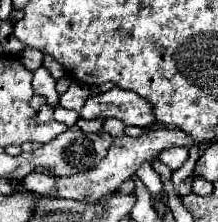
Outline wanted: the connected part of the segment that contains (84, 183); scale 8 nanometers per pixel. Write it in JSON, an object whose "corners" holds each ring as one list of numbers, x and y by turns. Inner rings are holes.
{"corners":[[151,129,141,137,127,137,127,135,115,137,107,157,101,159,101,163,95,169,81,175,71,175,71,177,55,177,55,193,49,197,63,197,63,199,75,199,75,201,95,201,95,199,99,201,101,197,115,193,125,179,131,179,135,175,137,167,143,161,153,161,153,157,159,155,167,145,187,147,187,143,193,143,193,139,189,139,189,135,177,129]]}

